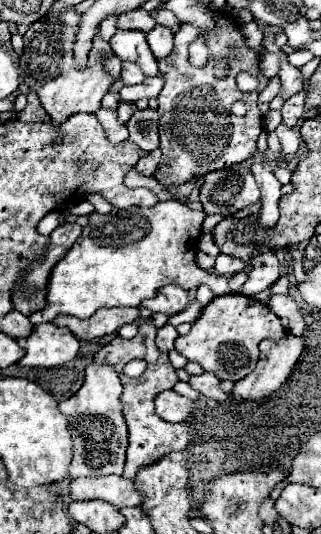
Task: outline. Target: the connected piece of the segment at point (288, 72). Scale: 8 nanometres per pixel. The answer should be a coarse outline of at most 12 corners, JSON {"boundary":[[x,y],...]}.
{"boundary":[[282,58],[278,76],[282,88],[270,102],[270,110],[282,104],[304,86],[300,70]]}

